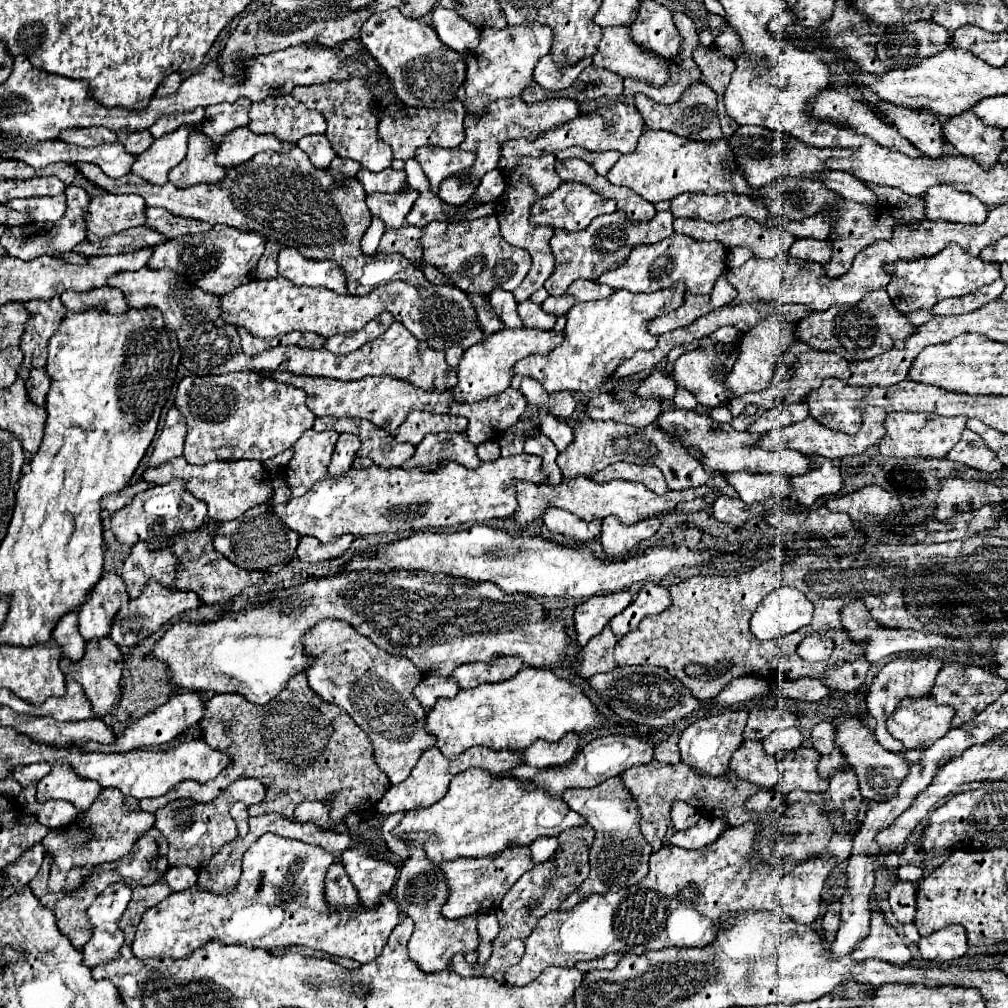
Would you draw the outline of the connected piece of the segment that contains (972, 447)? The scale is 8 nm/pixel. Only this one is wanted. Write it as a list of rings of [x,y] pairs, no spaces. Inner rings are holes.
[[[970,430],[962,432],[960,442],[948,452],[946,458],[962,462],[962,464],[972,466],[982,472],[996,472],[996,470],[1002,470],[1002,466],[1004,466],[1004,464],[1000,464],[998,456],[984,444],[984,440],[980,440],[980,436],[976,436]]]

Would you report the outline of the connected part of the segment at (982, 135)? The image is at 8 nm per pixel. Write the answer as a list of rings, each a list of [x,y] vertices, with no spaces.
[[[972,112],[952,116],[944,124],[944,136],[962,156],[976,156],[984,168],[992,168],[1002,152],[1002,128],[984,126]]]

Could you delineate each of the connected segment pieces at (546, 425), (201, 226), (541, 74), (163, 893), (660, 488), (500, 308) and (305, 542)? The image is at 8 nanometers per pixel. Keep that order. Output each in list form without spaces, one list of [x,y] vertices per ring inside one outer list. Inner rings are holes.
[[[540,408],[540,430],[554,442],[558,452],[564,452],[574,440],[572,428],[566,426],[562,420],[554,418],[552,414],[548,414],[544,408]]]
[[[148,208],[144,226],[148,226],[148,228],[152,226],[156,232],[160,232],[166,238],[176,238],[182,234],[200,234],[200,232],[210,230],[210,224],[198,222],[192,218],[172,216],[168,210],[162,210],[162,208]]]
[[[544,56],[534,68],[534,82],[550,92],[560,92],[570,88],[582,70],[584,70],[582,62],[576,66],[552,68],[552,58]]]
[[[158,880],[152,886],[140,886],[140,892],[132,894],[132,900],[126,908],[121,922],[123,923],[123,932],[125,940],[132,943],[136,932],[136,924],[140,924],[140,918],[146,910],[150,910],[152,906],[160,904],[166,896],[170,894],[170,888],[164,880]],[[127,919],[127,920],[126,920]]]
[[[616,462],[600,472],[596,472],[592,476],[594,482],[602,484],[602,482],[608,482],[608,480],[616,480],[616,478],[622,478],[622,480],[634,480],[634,482],[642,482],[648,490],[656,492],[656,494],[664,494],[664,490],[668,490],[666,486],[666,480],[664,480],[664,474],[656,468],[656,466],[640,466],[640,464],[628,464],[628,462]]]
[[[492,290],[490,294],[490,306],[494,310],[494,314],[502,320],[504,328],[520,328],[522,322],[516,314],[516,300],[512,296],[512,292],[506,292],[506,290]]]
[[[348,534],[336,538],[336,542],[330,542],[330,544],[322,544],[316,538],[300,538],[296,554],[302,562],[332,560],[332,558],[342,556],[350,548],[352,540],[354,540],[354,536],[348,536]]]

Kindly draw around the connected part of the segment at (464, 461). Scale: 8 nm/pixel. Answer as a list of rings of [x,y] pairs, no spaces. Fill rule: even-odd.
[[[440,432],[426,434],[424,440],[416,446],[416,454],[402,468],[438,470],[444,462],[458,462],[466,468],[476,468],[480,464],[476,456],[476,446],[472,442],[468,442],[462,434]]]

